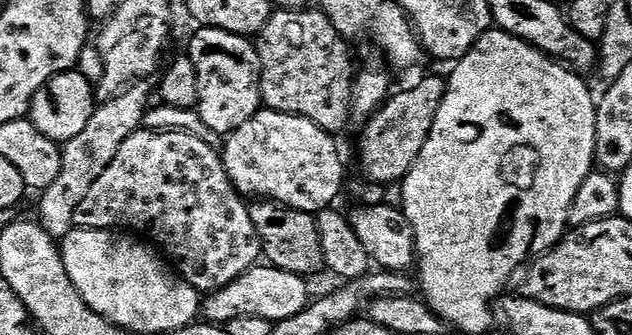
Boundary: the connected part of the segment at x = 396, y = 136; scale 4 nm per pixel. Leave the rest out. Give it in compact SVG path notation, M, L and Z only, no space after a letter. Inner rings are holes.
M445 76L426 77L415 89L395 92L363 124L366 126L358 137L358 157L362 160L362 173L368 180L378 185L390 185L406 178L420 151L424 151L436 111L440 111L440 103L446 94L446 82Z

